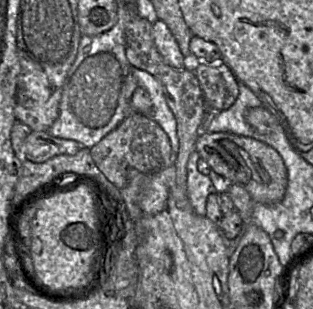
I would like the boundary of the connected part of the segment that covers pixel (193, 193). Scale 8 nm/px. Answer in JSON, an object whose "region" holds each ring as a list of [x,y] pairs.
{"region":[[[194,150],[187,162],[187,196],[194,211],[200,216],[205,216],[207,198],[215,193],[215,189],[209,176],[198,171],[199,160],[200,155]]]}

